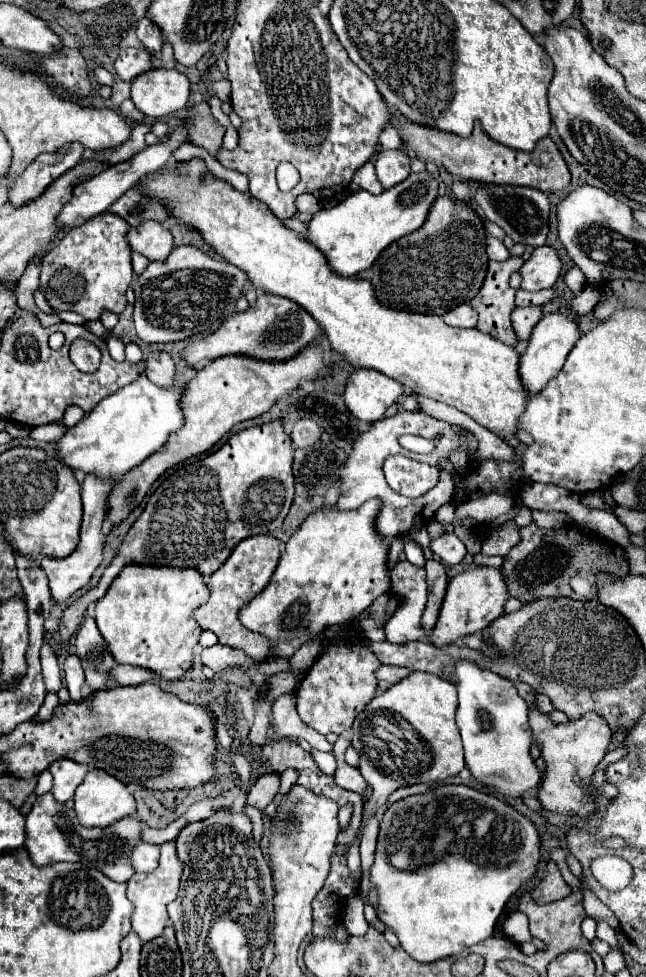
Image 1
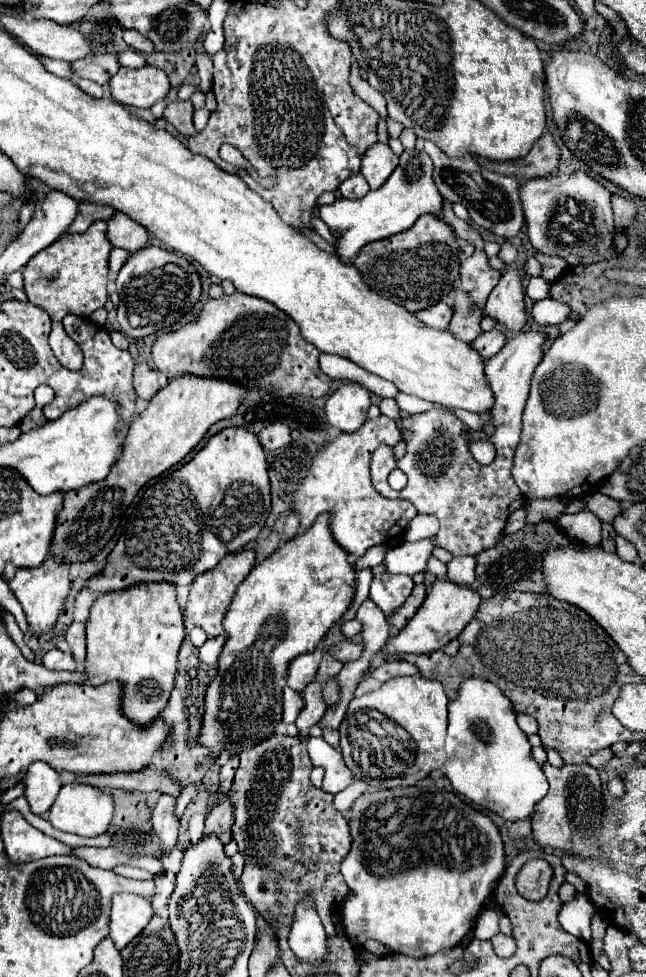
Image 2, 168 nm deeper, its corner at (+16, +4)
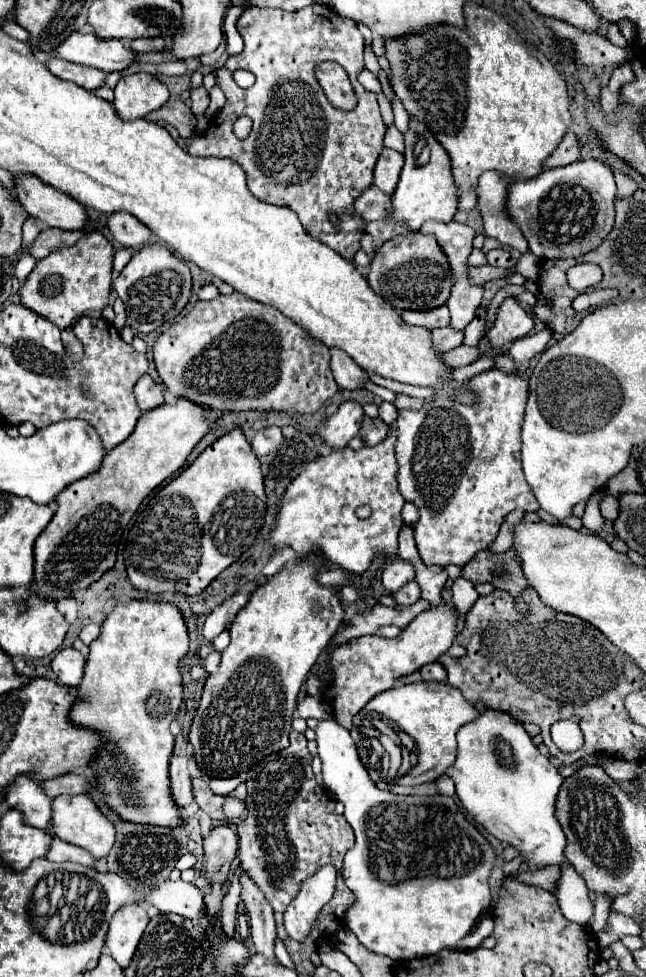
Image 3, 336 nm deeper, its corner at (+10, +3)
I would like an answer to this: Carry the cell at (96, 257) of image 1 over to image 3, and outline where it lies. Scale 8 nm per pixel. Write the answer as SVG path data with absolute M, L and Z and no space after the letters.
M94 230L84 234L74 246L62 248L46 260L38 260L36 268L26 278L24 286L20 288L20 304L36 310L40 316L48 318L52 324L56 324L66 340L66 346L70 346L76 338L72 338L72 322L86 314L86 310L98 310L98 318L108 306L108 294L112 284L112 256L114 250L110 242L102 236L102 232Z

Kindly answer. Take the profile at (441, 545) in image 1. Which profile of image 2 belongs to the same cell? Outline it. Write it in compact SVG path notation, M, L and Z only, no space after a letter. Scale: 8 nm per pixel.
M420 539L416 543L404 541L402 545L396 545L386 553L384 565L392 573L414 575L426 569L426 559L432 555L434 547L434 539Z

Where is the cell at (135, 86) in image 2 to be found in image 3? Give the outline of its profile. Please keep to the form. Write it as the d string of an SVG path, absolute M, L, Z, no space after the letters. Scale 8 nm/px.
M146 72L122 76L114 88L114 110L122 120L144 118L168 100L168 88Z

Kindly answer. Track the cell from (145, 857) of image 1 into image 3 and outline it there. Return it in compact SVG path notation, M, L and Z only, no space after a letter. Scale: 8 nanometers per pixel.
M52 838L52 844L48 848L48 854L46 858L50 862L78 862L82 866L96 866L96 860L82 848L78 846L72 846L72 844L66 844L64 840L58 840L58 838Z

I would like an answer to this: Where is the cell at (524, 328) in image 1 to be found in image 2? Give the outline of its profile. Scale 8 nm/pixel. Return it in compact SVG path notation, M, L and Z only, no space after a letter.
M492 329L488 333L482 333L470 345L476 347L476 351L480 351L480 355L484 359L490 359L504 347L504 343L506 343L506 333L502 329Z

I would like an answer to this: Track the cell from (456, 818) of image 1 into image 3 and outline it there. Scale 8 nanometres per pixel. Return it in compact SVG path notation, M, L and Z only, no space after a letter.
M334 718L318 722L316 744L322 760L324 788L346 806L344 816L356 834L356 844L346 852L342 868L344 882L356 896L356 902L348 908L344 918L348 928L364 948L392 960L414 960L438 954L444 948L456 948L490 906L488 876L494 868L496 854L488 840L466 820L454 798L442 794L398 796L376 788L360 762L350 732Z

